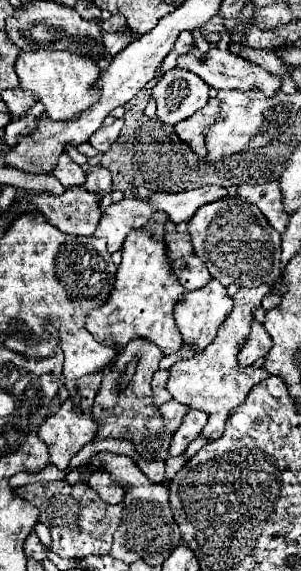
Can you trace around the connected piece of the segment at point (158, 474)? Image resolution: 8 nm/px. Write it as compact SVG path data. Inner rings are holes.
M143 461L139 465L139 469L147 475L149 481L153 483L159 483L159 485L165 485L165 463L161 461Z

